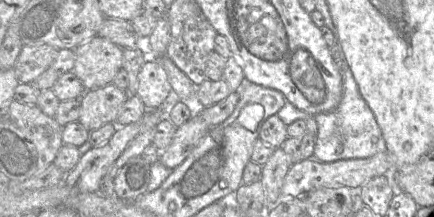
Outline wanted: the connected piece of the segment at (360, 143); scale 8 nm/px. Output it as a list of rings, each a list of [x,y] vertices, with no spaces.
[[[343,60],[341,73],[343,91],[338,107],[331,112],[314,116],[318,126],[314,154],[321,162],[335,162],[343,159],[368,158],[387,151],[386,143],[376,118],[362,97],[347,60]]]

